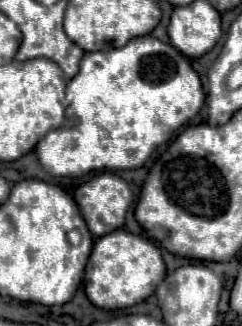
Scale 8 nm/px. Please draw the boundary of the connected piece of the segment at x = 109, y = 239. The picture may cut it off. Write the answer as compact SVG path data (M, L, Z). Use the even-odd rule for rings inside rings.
M114 230L96 240L90 260L86 264L84 290L90 302L98 308L126 308L146 300L162 282L164 272L166 268L162 254L150 240L126 230Z

